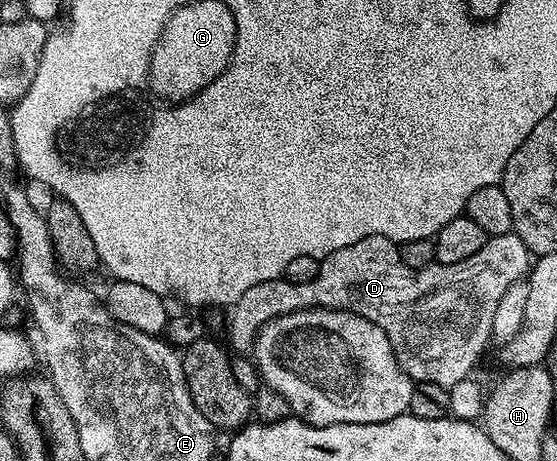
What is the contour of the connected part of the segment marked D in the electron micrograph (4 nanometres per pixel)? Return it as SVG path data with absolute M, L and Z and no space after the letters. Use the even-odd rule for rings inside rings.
M516 234L489 236L484 249L472 253L468 261L456 265L444 265L433 262L430 266L414 271L404 261L400 261L398 244L383 235L364 237L356 245L336 249L336 253L326 256L318 265L318 275L307 283L287 283L285 278L273 283L264 283L261 287L248 289L229 308L230 324L226 335L230 338L229 346L235 351L253 352L254 342L258 340L262 327L276 317L293 311L303 311L309 307L327 307L333 311L351 311L353 315L372 321L388 337L394 346L394 356L407 375L415 383L435 383L449 389L456 381L467 378L478 363L478 358L486 351L486 342L490 343L493 333L493 318L496 307L508 287L514 282L525 280L532 270L530 250Z

